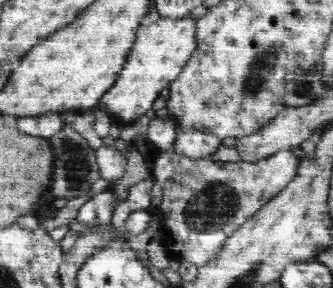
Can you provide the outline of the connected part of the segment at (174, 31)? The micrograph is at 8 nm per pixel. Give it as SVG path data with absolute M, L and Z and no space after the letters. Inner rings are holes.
M142 16L141 24L134 31L134 43L128 50L124 65L118 70L114 84L100 98L94 109L104 109L112 114L114 121L136 121L152 108L160 92L176 78L182 66L190 59L196 49L194 40L195 22L188 16L180 19L160 17L149 22Z

